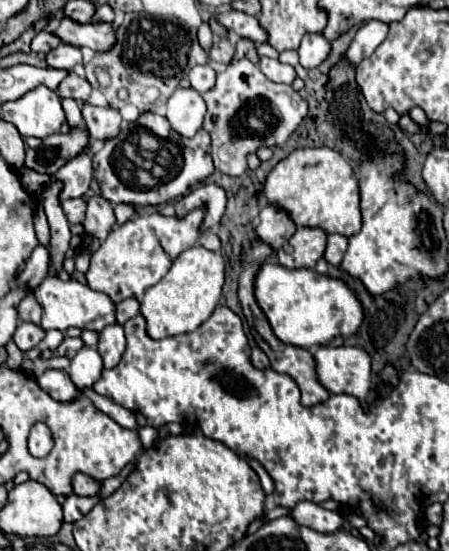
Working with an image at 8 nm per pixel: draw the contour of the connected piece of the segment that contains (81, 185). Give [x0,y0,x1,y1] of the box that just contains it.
[51,150,93,202]

